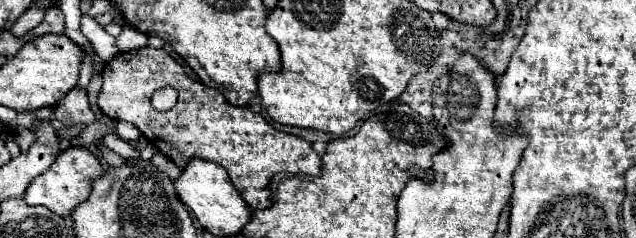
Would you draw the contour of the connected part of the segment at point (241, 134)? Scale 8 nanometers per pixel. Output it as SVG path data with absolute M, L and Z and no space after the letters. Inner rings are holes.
M141 47L119 53L105 65L101 75L103 87L97 103L107 117L133 123L147 141L173 159L177 167L185 167L191 157L219 163L227 169L235 189L251 209L269 207L269 179L273 175L286 171L315 177L321 173L321 157L305 139L277 131L251 107L235 107L227 103L217 89L205 87L201 81L193 79L165 49ZM165 85L175 87L179 99L173 109L161 113L151 105L151 95Z

